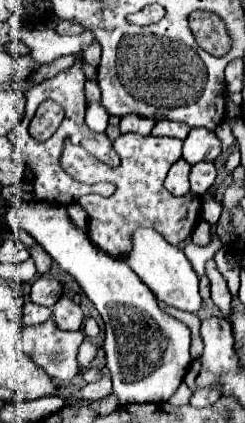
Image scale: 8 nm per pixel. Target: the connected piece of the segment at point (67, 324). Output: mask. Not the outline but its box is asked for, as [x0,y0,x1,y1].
[53,296,83,332]

